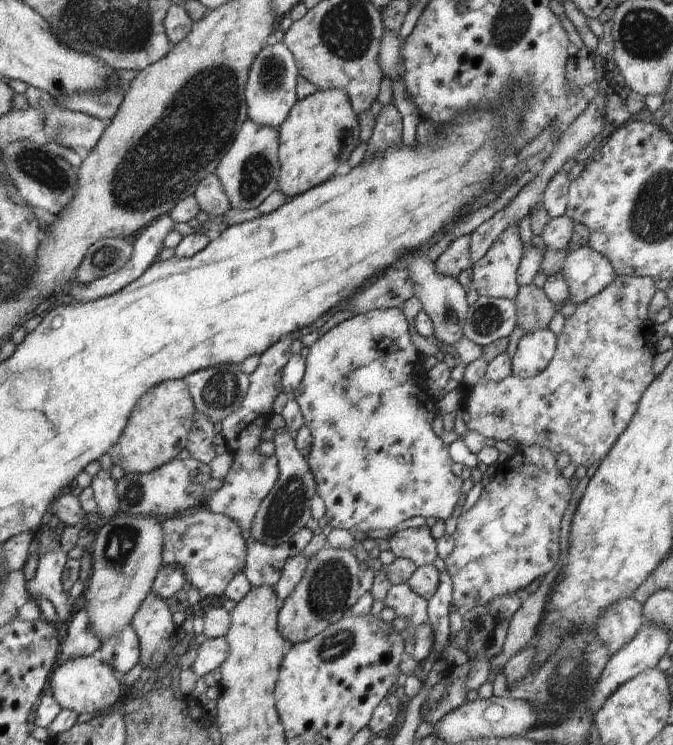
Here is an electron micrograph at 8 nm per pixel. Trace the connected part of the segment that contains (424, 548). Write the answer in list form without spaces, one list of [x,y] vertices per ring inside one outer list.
[[[426,526],[396,532],[388,542],[388,546],[395,557],[408,558],[418,567],[432,565],[438,557],[437,542]]]

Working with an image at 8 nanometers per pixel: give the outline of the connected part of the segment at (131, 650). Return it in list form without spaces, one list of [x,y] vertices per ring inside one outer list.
[[[126,624],[116,636],[102,642],[101,648],[93,656],[117,673],[126,675],[140,660],[140,640],[134,626]]]

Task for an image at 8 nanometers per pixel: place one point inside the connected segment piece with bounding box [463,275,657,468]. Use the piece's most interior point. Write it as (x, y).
(580, 405)

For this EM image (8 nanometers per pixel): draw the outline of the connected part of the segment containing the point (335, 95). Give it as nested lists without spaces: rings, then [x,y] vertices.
[[[318,90],[308,98],[297,100],[277,131],[277,191],[294,198],[325,183],[350,158],[352,151],[359,145],[360,124],[358,115],[343,90]]]

